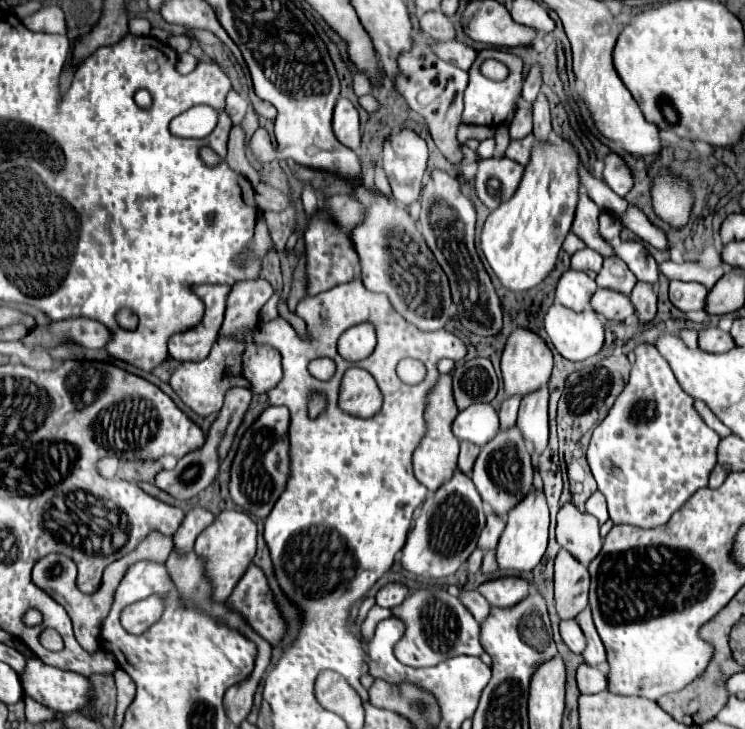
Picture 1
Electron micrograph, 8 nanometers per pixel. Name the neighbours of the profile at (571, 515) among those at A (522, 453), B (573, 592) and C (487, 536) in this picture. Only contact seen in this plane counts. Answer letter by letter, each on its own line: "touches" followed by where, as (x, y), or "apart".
A: apart
B: touches (573, 556)
C: apart

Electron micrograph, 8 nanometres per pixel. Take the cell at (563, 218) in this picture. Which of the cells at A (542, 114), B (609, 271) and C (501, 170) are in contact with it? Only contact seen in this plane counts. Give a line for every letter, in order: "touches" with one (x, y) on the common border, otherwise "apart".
A: touches (544, 143)
B: apart
C: touches (514, 193)

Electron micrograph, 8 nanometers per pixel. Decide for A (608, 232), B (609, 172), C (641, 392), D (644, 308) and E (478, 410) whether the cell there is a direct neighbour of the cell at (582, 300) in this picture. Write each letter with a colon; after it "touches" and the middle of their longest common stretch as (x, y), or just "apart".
A: apart
B: apart
C: apart
D: apart
E: apart

